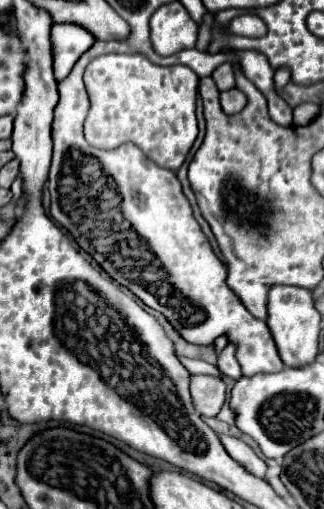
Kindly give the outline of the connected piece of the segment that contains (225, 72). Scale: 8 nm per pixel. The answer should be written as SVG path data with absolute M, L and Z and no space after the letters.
M222 64L212 73L219 91L226 91L236 86L233 67L231 64Z

